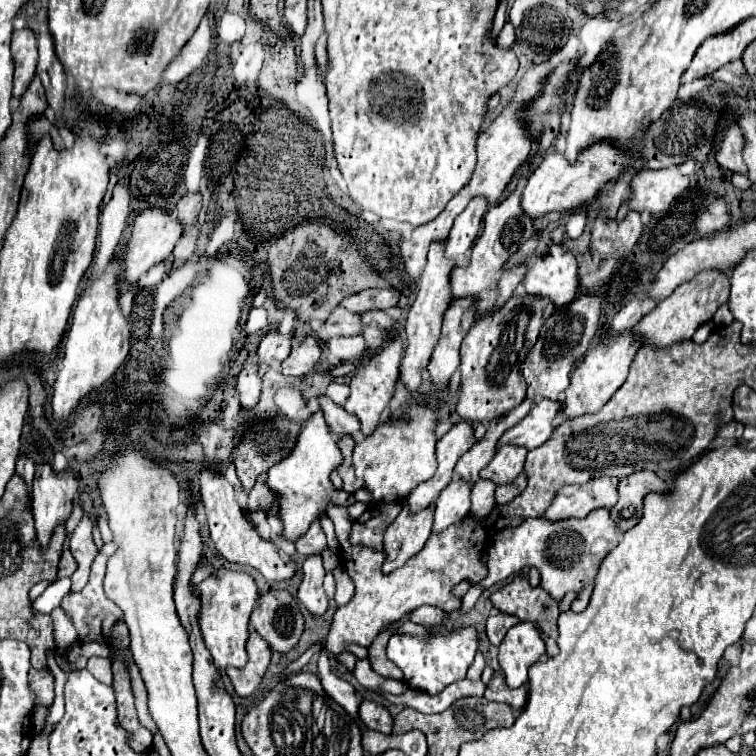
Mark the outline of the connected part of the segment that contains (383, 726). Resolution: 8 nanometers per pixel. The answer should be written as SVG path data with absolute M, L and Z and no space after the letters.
M364 700L360 706L360 718L370 730L376 730L382 734L392 734L394 718L390 716L390 712L382 704L372 702L372 700Z

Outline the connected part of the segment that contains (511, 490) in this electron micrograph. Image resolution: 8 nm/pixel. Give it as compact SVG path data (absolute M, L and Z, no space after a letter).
M520 474L510 486L496 486L494 490L494 500L496 504L504 504L504 502L510 502L512 498L516 498L522 490L526 488L526 474Z

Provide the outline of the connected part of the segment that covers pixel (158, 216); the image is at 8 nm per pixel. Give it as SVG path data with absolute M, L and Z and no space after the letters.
M154 206L154 208L140 212L134 220L132 238L130 238L130 242L126 246L126 254L124 254L124 278L126 278L126 282L136 284L138 278L150 270L150 266L166 260L172 254L174 244L178 242L182 232L184 232L184 226L176 218L172 218L164 208Z

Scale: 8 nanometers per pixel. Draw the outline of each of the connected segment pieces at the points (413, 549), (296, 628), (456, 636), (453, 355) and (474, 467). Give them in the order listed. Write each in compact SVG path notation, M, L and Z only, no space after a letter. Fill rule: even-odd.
M402 500L402 512L386 530L384 550L388 558L382 566L384 574L390 574L392 570L400 568L410 556L414 556L424 548L428 536L432 534L432 522L434 522L434 504L412 514L406 506L406 500Z
M266 590L250 616L254 630L276 652L288 652L304 632L298 600L288 590Z
M432 626L426 638L410 634L392 634L386 644L386 656L402 670L404 684L412 690L422 690L430 696L442 692L448 684L464 680L466 670L478 652L478 634L472 626L446 630L446 626ZM416 642L428 642L416 648Z
M471 297L456 298L454 302L450 302L448 310L444 312L442 332L428 364L430 378L438 388L448 384L450 376L460 364L460 344L476 320L474 302L476 300Z
M524 398L522 404L514 406L514 410L510 410L510 414L498 418L498 420L492 420L490 426L488 426L488 432L484 438L480 438L466 454L462 454L462 458L458 460L456 464L456 470L454 474L460 474L460 478L466 478L468 482L478 482L478 472L490 462L490 458L494 456L496 452L496 444L500 440L500 436L510 428L514 426L516 422L520 422L530 410L532 410L534 402L530 398Z

